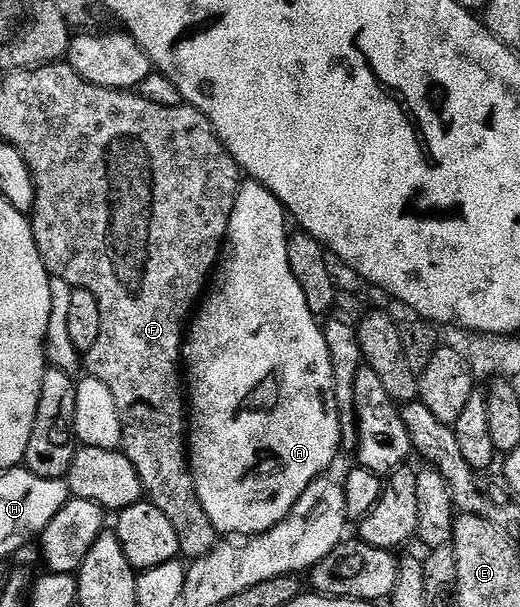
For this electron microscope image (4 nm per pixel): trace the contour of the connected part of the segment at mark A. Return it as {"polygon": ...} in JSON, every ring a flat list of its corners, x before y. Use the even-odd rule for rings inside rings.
{"polygon":[[251,179,242,183,235,198,235,206,231,210,223,255,215,268,217,288,210,287,204,293,183,337,183,376,187,381,187,459,199,502,213,529,225,538,257,536,260,532,271,530,276,524,283,522,283,518,287,518,295,502,299,502,300,496,311,486,313,480,326,471,324,468,332,466,333,459,342,447,337,399,333,393,331,354,327,354,322,325,307,306,307,298,303,298,303,290,299,290,295,274,291,274,291,266,287,262,289,236,287,231,285,232,285,220,287,221,285,207,279,202,279,198,275,198,275,194,271,194,271,190]]}

